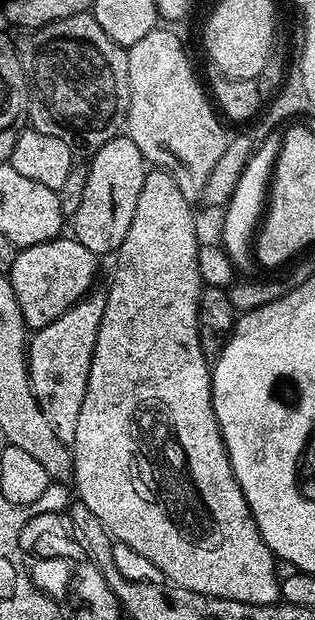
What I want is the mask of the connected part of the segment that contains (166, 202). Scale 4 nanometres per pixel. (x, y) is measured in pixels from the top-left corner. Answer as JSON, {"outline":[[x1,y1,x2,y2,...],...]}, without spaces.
{"outline":[[149,170,145,173,143,190,139,202,135,205,135,218,131,218,131,230,123,238,120,248,115,253,117,265,113,268,113,281,105,292,105,309,103,322,99,322,99,334,95,338,95,350,91,358,91,374,87,378,87,394,83,394,83,406,79,409,79,422,75,426,75,438,71,445,73,454,72,483,77,484,76,497,83,501,87,510,92,510,99,517,99,522,108,530,114,541,126,544,133,552,138,552,149,564,154,564,162,572,164,579,187,590,207,594,215,598,231,599,247,604,274,604,281,595,278,561,273,552,263,542,257,529,255,518,243,498,243,490,231,470,229,455,219,430,219,422,213,409,213,373,210,361,203,354,199,342,199,298,203,283,197,261,199,247,196,238,194,205,183,198,183,190,171,178,171,174,160,170]]}

